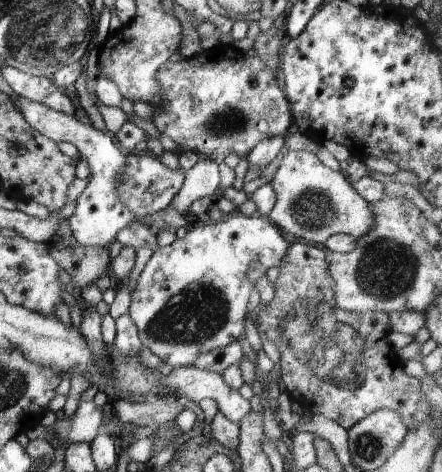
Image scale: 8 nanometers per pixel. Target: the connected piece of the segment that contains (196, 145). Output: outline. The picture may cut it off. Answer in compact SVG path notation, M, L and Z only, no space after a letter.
M219 43L213 49L203 50L200 55L190 59L182 58L176 63L166 61L158 71L157 79L163 88L163 101L158 106L152 106L151 121L160 134L172 139L186 152L205 158L229 156L231 153L246 158L260 141L277 136L284 138L294 130L290 103L282 89L279 74L266 66L258 55L246 57L246 53L234 46Z

